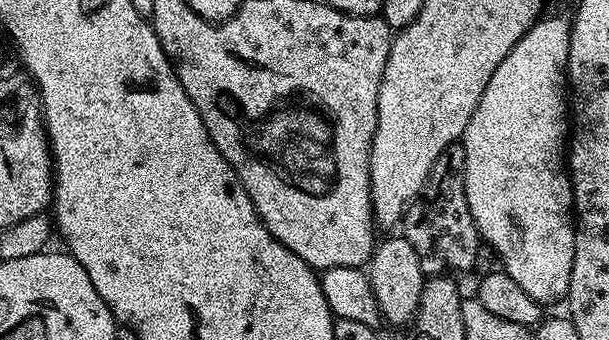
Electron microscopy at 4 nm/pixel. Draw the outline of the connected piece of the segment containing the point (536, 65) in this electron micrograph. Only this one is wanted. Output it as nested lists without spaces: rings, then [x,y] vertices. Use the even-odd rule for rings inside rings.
[[[542,17],[530,28],[527,33],[507,52],[503,64],[495,68],[495,76],[487,84],[471,120],[467,124],[463,135],[465,148],[465,195],[467,196],[467,208],[471,208],[471,216],[477,225],[477,232],[481,235],[484,245],[490,246],[495,253],[501,257],[500,265],[509,273],[511,280],[531,296],[531,300],[542,304],[557,302],[566,297],[571,284],[571,268],[575,260],[575,240],[577,231],[575,229],[575,207],[573,204],[573,184],[567,169],[567,131],[571,122],[567,117],[567,74],[566,67],[569,64],[569,41],[571,40],[572,21],[565,18]]]

